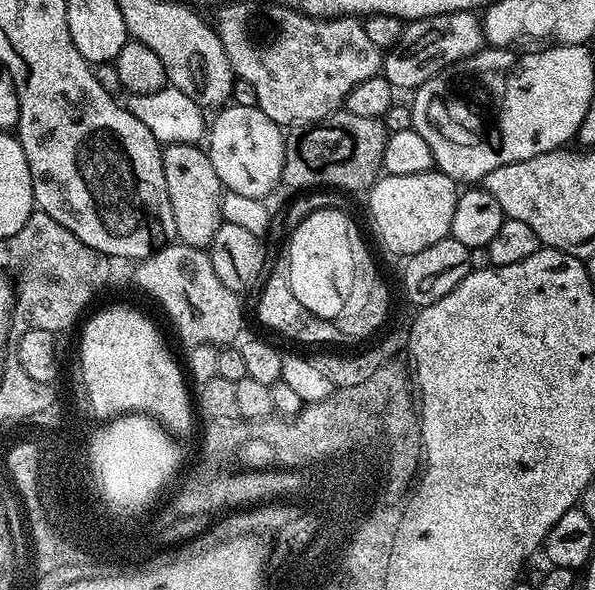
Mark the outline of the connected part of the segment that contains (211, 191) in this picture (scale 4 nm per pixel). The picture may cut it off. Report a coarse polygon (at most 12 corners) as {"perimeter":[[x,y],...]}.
{"perimeter":[[163,148],[176,239],[206,249],[218,233],[220,178],[207,150]]}

